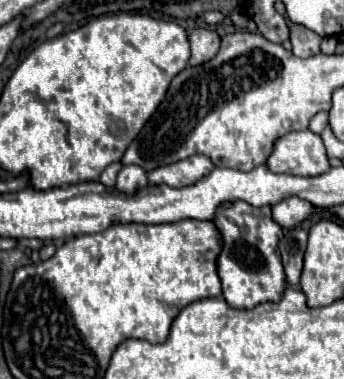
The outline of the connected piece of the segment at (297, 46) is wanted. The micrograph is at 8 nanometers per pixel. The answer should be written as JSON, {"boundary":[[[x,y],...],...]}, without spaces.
{"boundary":[[[290,23],[290,43],[292,43],[292,53],[298,57],[312,57],[320,53],[320,43],[322,37],[302,25],[292,25]]]}

